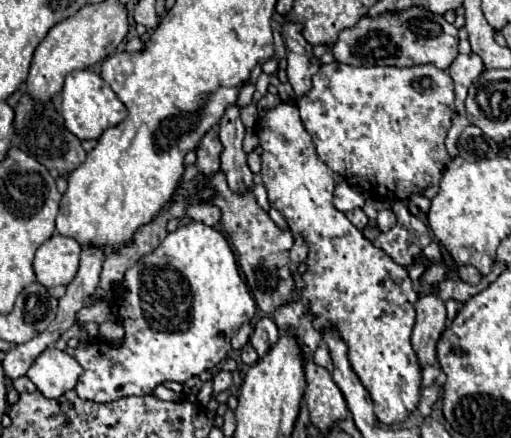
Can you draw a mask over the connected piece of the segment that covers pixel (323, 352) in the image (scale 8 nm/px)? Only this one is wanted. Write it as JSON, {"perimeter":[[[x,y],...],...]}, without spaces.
{"perimeter":[[[320,342],[320,344],[318,344],[318,348],[316,348],[316,352],[314,352],[312,360],[314,360],[314,362],[316,362],[318,366],[326,368],[328,372],[332,372],[332,358],[330,358],[330,352],[328,352],[328,346],[326,346],[324,342]]]}

